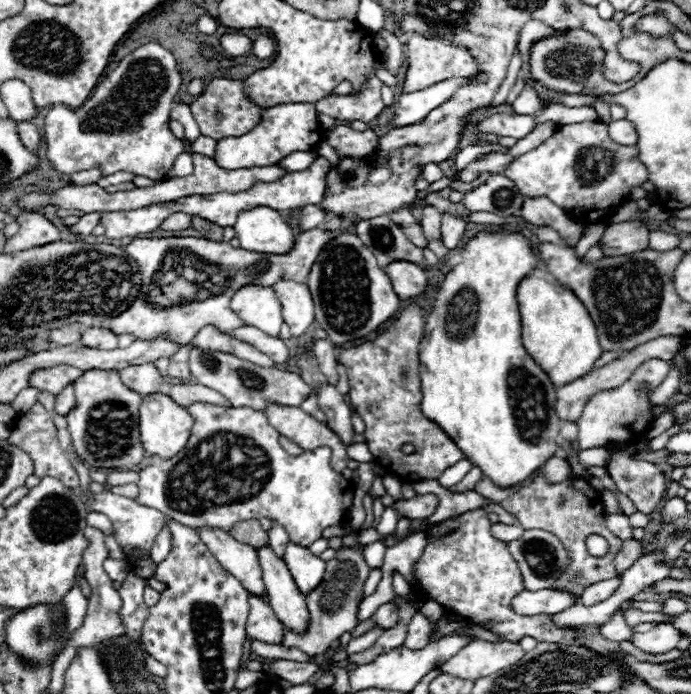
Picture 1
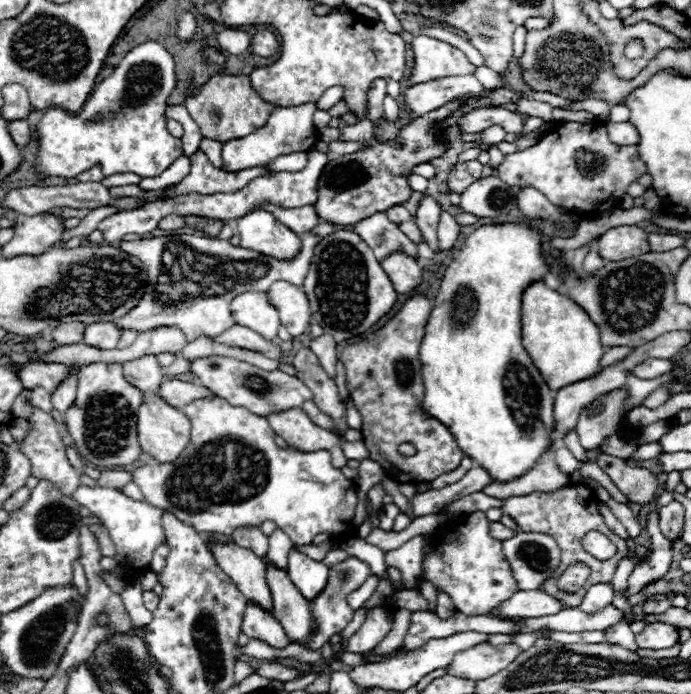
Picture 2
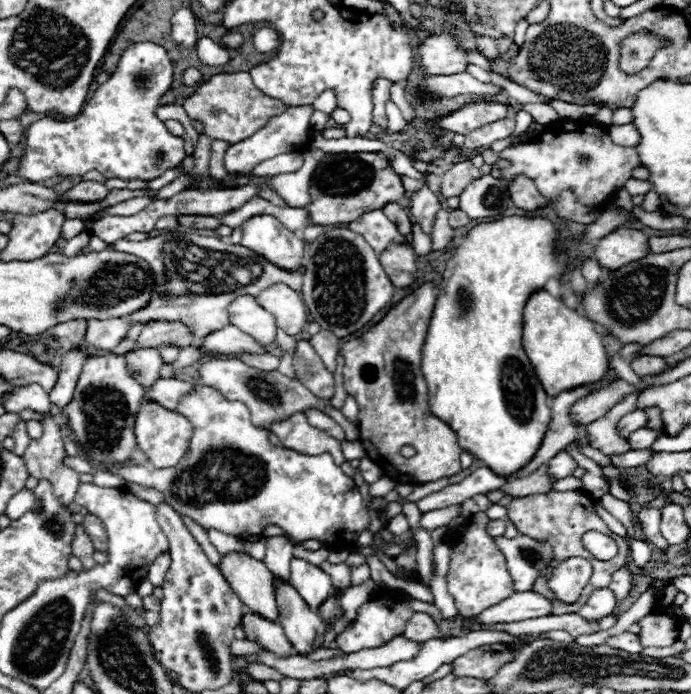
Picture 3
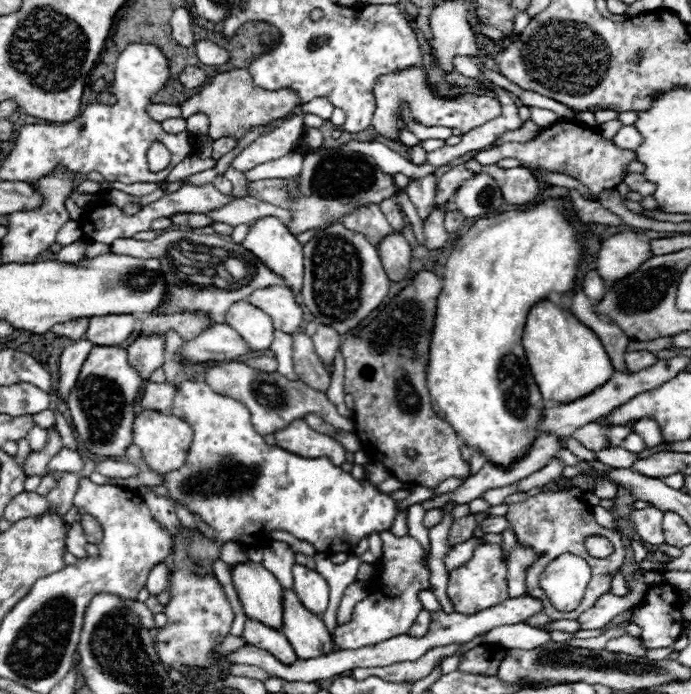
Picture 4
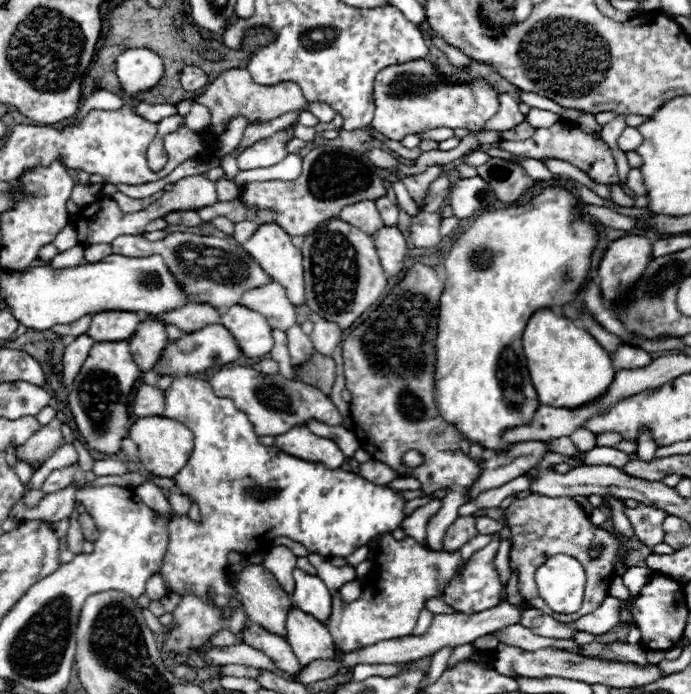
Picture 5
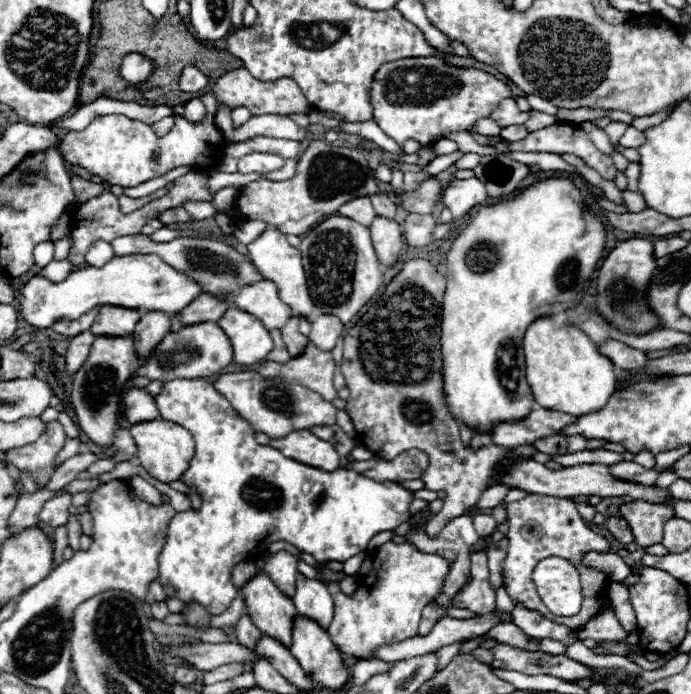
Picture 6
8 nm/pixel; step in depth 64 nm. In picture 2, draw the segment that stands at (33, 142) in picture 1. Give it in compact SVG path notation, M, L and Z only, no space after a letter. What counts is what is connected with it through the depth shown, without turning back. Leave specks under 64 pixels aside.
M14 120L8 126L10 126L10 134L18 146L28 146L30 140L34 138L34 130L30 128L30 124L26 120Z

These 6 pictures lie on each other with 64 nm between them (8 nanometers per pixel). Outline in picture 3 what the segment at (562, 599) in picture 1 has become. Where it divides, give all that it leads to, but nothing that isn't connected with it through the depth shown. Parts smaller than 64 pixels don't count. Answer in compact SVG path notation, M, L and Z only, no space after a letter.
M528 590L528 592L514 592L510 598L478 614L478 618L486 624L492 624L492 622L514 622L514 620L538 618L546 614L552 614L552 602L542 594Z

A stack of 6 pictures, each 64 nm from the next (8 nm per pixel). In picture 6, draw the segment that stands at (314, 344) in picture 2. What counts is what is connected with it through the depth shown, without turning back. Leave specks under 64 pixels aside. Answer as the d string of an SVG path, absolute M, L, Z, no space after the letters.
M320 314L312 322L312 332L308 334L308 338L312 344L316 344L316 348L330 352L336 346L336 340L342 336L342 332L344 332L344 326L336 316Z

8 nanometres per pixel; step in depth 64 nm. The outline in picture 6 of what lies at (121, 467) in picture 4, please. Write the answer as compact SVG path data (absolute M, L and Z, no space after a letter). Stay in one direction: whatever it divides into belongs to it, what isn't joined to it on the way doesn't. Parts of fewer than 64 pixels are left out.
M96 460L96 462L88 468L88 472L92 472L94 476L100 476L100 474L112 472L114 468L116 468L116 462L112 462L112 460Z

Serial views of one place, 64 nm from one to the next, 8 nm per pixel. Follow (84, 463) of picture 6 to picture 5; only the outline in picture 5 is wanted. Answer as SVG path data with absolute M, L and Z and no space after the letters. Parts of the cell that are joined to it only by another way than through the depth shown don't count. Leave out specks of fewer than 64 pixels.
M70 466L70 468L54 470L54 472L44 480L44 484L42 484L40 490L42 490L42 492L56 492L56 490L66 488L66 486L74 480L74 476L76 476L78 470L80 470L78 466Z

